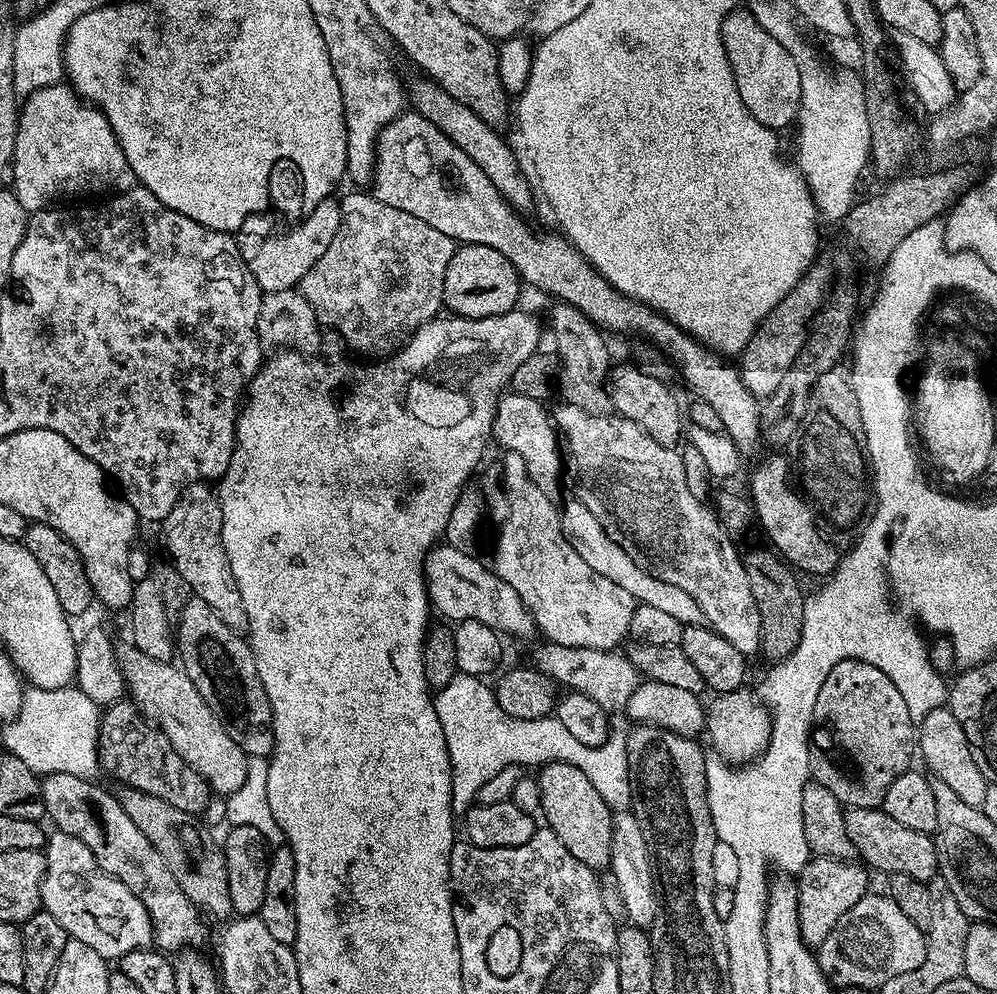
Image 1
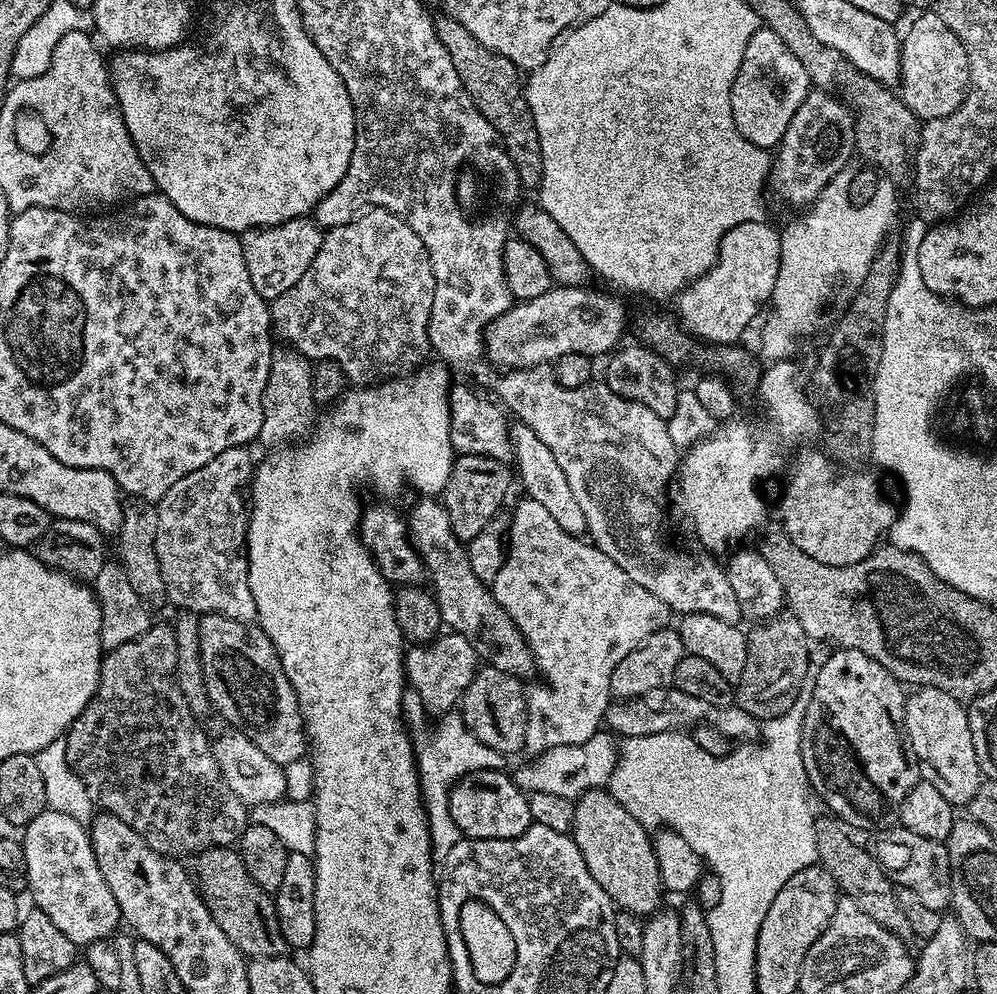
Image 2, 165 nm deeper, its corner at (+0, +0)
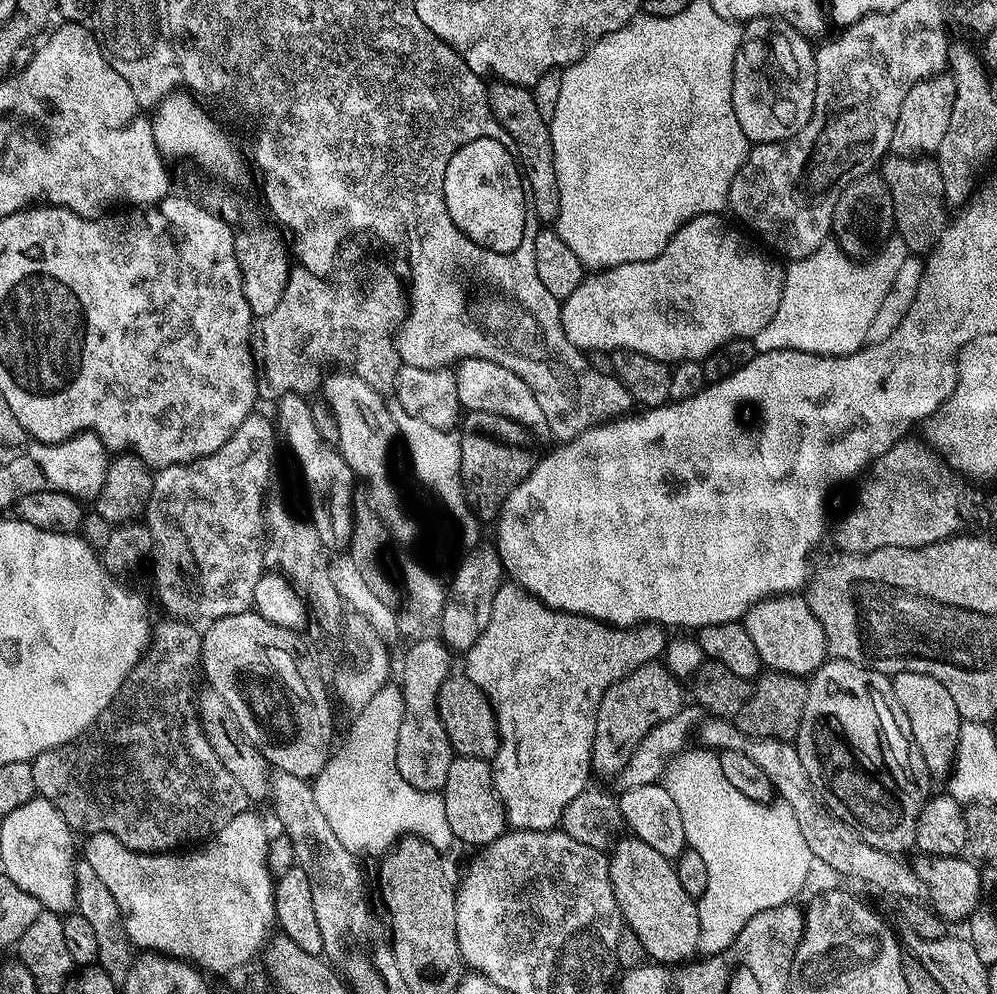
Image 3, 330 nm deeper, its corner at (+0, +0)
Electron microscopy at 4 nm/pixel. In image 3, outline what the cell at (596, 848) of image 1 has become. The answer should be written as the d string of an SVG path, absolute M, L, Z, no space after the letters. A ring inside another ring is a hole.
M617 839L608 856L610 883L623 923L638 934L642 946L646 946L646 954L653 961L676 966L695 957L700 946L696 900L686 894L682 882L678 882L675 863L658 854L658 850L646 846L646 842L624 839Z

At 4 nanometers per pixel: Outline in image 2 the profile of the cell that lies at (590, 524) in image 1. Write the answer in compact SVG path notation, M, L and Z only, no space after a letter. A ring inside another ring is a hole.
M519 422L511 425L510 435L512 437L510 452L511 455L516 455L515 467L518 469L518 484L524 487L523 495L529 500L542 502L542 507L552 515L554 522L558 522L558 526L562 526L562 530L566 530L572 536L583 537L588 527L586 514L582 514L582 506L578 506L574 490L570 490L570 482L566 482L566 474L562 466L558 466L554 454L550 454L546 442L542 442L542 438L538 438L538 434L530 430L530 426Z

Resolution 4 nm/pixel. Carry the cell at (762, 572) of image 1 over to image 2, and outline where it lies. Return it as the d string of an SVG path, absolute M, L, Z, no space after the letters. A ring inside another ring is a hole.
M791 614L774 616L753 628L756 629L747 633L746 667L742 670L742 678L734 685L734 704L735 707L746 710L746 714L753 716L757 722L763 722L786 714L794 706L796 697L801 695L803 688L800 687L803 686L804 679L806 684L810 676L810 668L808 672L810 641L806 630L802 630L802 622L798 622L798 618Z

